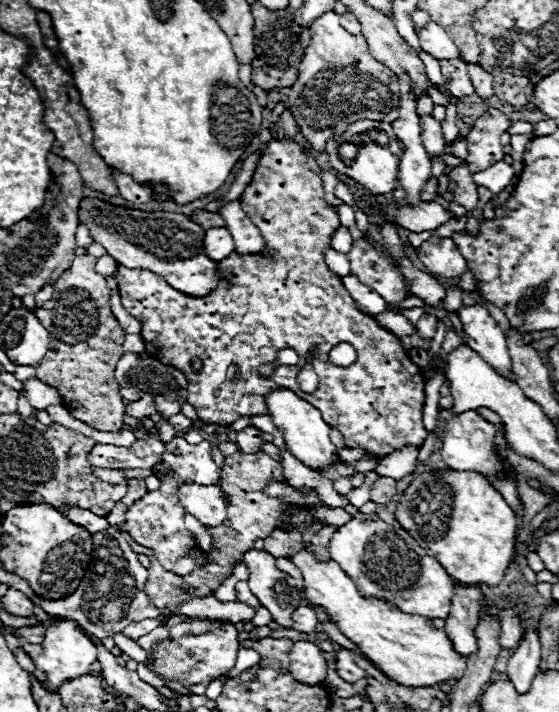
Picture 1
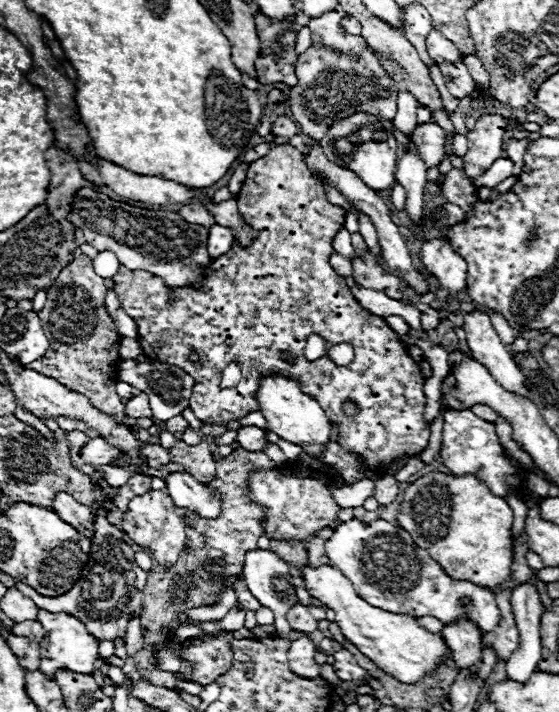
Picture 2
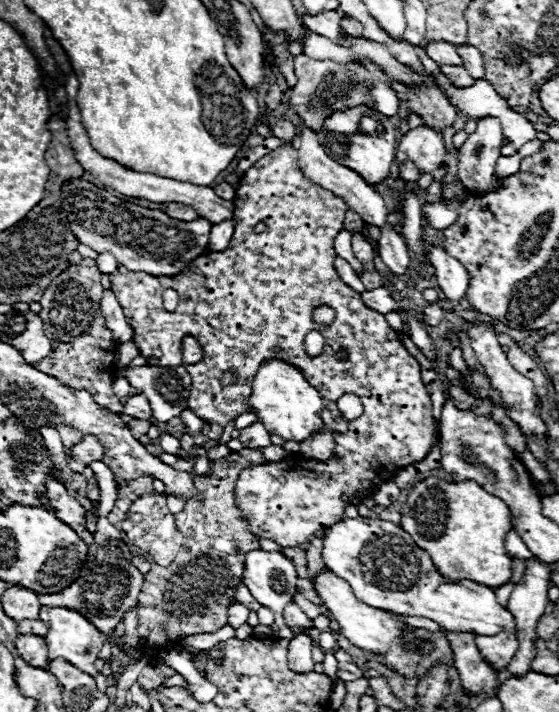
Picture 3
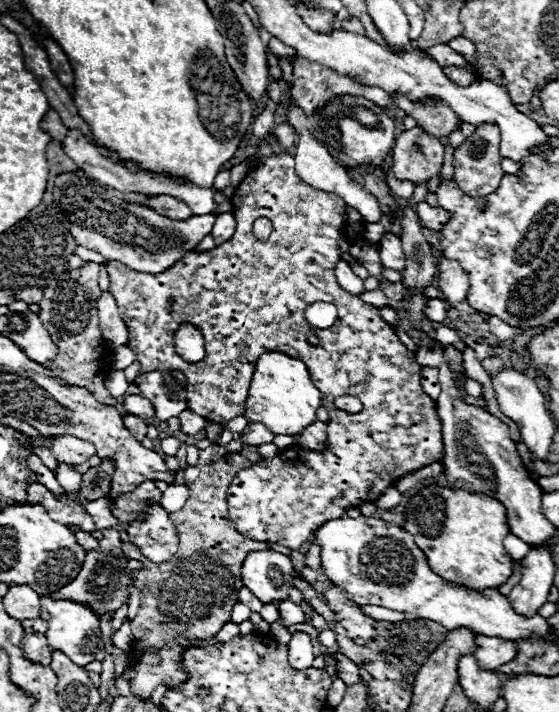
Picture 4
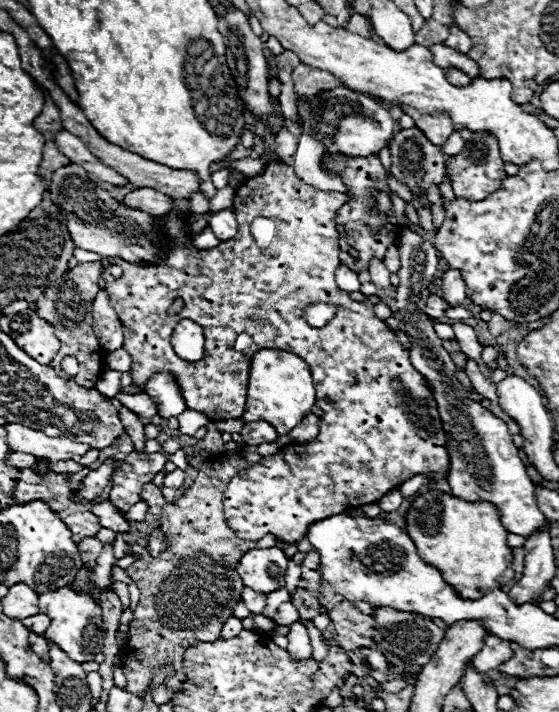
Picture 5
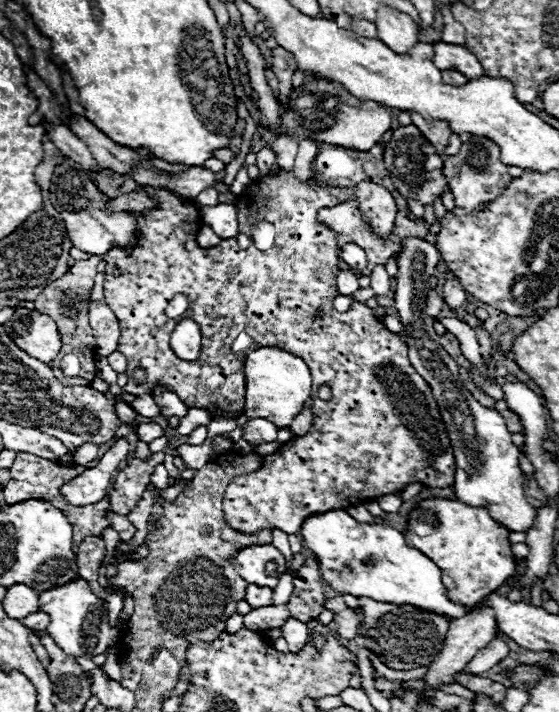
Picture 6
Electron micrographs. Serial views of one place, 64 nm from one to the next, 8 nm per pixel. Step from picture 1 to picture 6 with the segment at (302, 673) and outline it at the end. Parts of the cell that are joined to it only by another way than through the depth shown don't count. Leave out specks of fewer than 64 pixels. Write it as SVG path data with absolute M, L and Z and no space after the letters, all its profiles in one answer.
M288 618L282 626L282 638L288 642L290 652L298 652L308 642L308 626L296 618Z

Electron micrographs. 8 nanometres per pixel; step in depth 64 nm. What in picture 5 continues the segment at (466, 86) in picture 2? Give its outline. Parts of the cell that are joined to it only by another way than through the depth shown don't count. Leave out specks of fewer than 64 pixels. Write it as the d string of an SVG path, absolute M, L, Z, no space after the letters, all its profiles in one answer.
M446 68L444 74L446 74L448 82L452 82L452 84L456 84L456 86L466 86L466 84L472 80L472 78L466 76L462 70L456 70L456 68Z

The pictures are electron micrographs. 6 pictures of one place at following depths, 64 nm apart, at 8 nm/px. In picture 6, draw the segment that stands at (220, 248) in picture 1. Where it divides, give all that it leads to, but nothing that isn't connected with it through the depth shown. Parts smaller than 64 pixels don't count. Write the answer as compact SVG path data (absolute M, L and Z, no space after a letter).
M218 204L200 210L204 224L208 224L222 240L238 234L238 210L234 204Z

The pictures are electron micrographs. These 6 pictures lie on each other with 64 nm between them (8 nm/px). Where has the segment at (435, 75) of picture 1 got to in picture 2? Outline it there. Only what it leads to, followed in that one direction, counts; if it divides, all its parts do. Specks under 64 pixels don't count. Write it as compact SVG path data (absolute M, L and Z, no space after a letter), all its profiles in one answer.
M412 2L404 8L406 14L406 28L404 28L404 36L416 46L416 50L420 59L427 65L434 64L426 50L426 36L432 30L430 28L430 14L424 10L424 6L420 6L418 2Z

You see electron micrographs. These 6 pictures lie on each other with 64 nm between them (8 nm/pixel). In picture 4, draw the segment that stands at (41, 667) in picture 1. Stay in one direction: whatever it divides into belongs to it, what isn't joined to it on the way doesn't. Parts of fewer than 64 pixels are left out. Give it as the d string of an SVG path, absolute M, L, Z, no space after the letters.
M50 596L40 598L40 616L48 622L46 638L50 650L60 650L72 662L78 666L86 666L88 662L94 662L94 654L104 648L102 644L102 632L100 632L100 620L96 614L92 614L90 606L84 606L80 602L71 600L55 600Z

